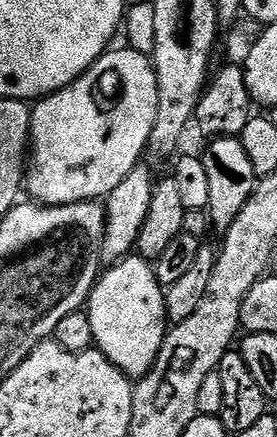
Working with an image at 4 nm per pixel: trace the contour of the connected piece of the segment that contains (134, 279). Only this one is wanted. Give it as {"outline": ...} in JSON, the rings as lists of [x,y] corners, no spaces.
{"outline":[[[130,255],[108,268],[98,277],[93,293],[87,302],[87,312],[91,319],[93,344],[100,349],[101,354],[107,358],[119,371],[123,371],[130,379],[145,377],[157,362],[159,351],[165,342],[167,332],[167,318],[165,315],[165,289],[157,282],[153,265],[140,255]]]}

